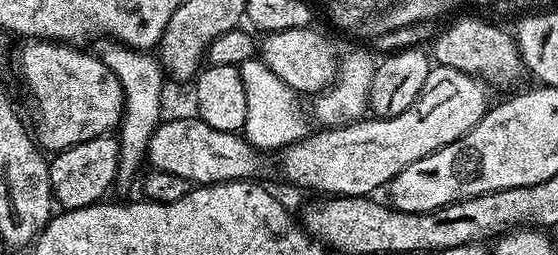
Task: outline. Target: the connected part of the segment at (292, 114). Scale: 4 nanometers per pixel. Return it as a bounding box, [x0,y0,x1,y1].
[240,57,307,153]

